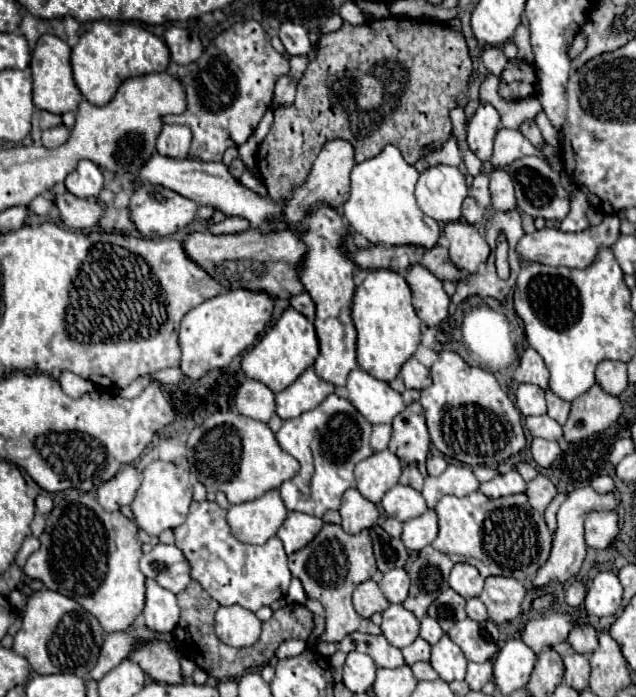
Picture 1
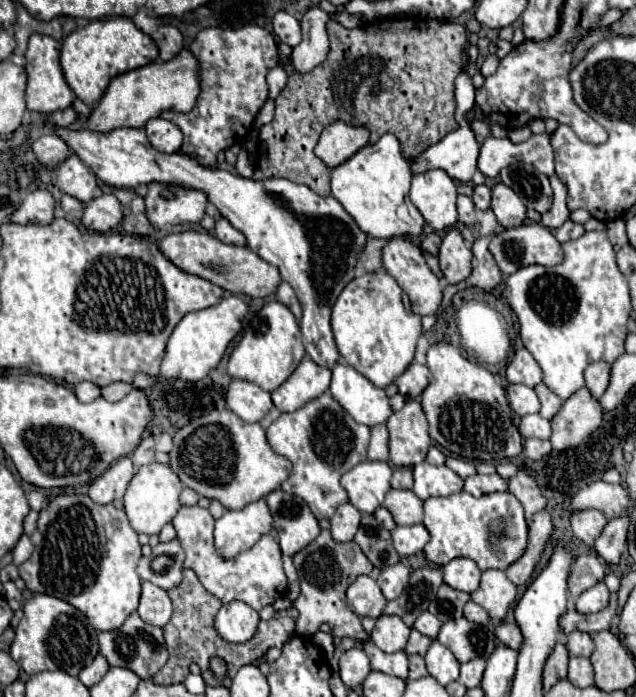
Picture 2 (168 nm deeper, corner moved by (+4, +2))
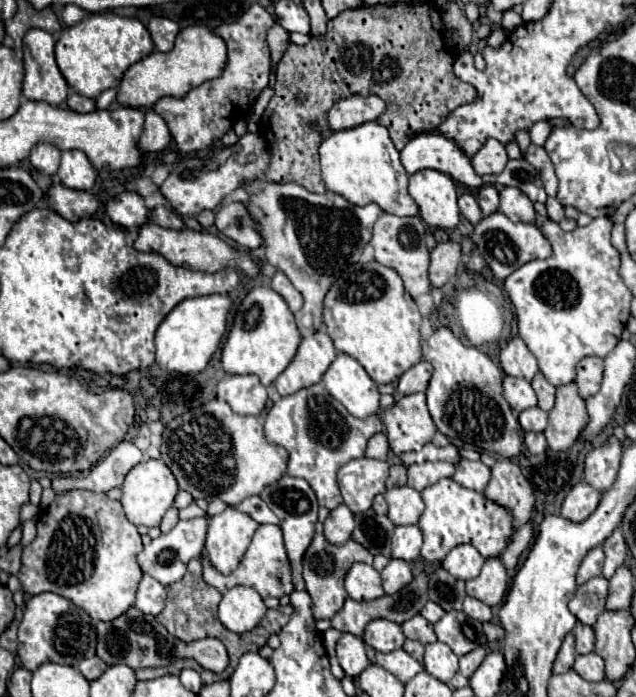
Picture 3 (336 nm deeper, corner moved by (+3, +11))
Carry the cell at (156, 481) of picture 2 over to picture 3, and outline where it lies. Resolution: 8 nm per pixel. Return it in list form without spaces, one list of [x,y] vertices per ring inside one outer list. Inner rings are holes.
[[[148,459],[138,463],[124,479],[122,483],[122,497],[120,503],[124,507],[126,519],[134,525],[146,525],[146,527],[156,527],[160,525],[164,513],[172,507],[174,497],[178,493],[178,485],[174,481],[174,475],[170,469],[166,469],[166,463],[162,459]]]

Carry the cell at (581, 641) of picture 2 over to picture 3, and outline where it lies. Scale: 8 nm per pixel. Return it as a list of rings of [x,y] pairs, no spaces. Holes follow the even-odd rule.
[[[576,623],[574,637],[576,637],[576,651],[580,655],[586,655],[586,653],[594,651],[594,631],[592,631],[592,627]]]

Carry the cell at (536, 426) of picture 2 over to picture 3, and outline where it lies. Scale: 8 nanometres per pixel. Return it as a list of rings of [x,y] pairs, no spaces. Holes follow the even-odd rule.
[[[530,407],[520,413],[520,425],[524,431],[544,431],[548,425],[548,413],[538,407]]]

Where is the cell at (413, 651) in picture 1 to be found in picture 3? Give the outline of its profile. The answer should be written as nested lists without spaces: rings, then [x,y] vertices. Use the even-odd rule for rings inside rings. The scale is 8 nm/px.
[[[414,615],[412,619],[404,621],[404,623],[402,623],[402,631],[404,631],[404,635],[406,635],[408,639],[416,639],[416,641],[420,641],[422,645],[436,641],[432,623],[428,623],[422,615]]]

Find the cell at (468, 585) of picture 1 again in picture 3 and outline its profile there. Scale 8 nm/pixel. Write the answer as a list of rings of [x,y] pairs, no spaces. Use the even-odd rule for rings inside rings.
[[[458,545],[458,547],[454,547],[446,555],[446,559],[442,561],[442,567],[450,575],[462,577],[462,581],[468,581],[468,579],[478,577],[484,561],[486,559],[478,553],[476,547],[472,547],[472,545]]]

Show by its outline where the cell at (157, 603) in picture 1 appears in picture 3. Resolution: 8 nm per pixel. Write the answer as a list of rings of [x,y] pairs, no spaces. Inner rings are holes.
[[[144,575],[140,581],[140,587],[136,591],[136,603],[142,613],[148,615],[158,615],[166,605],[166,589],[162,583],[158,583],[154,577]]]

